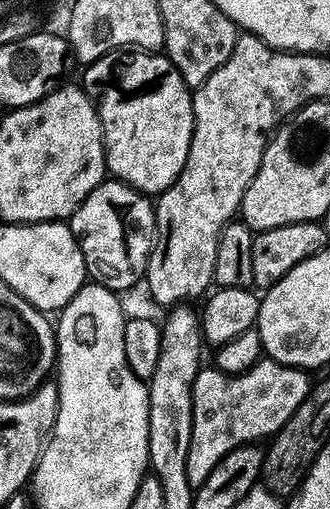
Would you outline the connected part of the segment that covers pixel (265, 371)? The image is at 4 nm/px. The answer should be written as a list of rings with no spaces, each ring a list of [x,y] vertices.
[[[261,359],[246,372],[229,374],[215,366],[205,367],[194,382],[194,438],[190,442],[188,477],[193,489],[202,487],[206,478],[214,474],[218,462],[234,450],[255,445],[263,436],[274,438],[294,418],[298,406],[306,402],[310,391],[309,373],[298,368],[288,368],[277,360]]]

